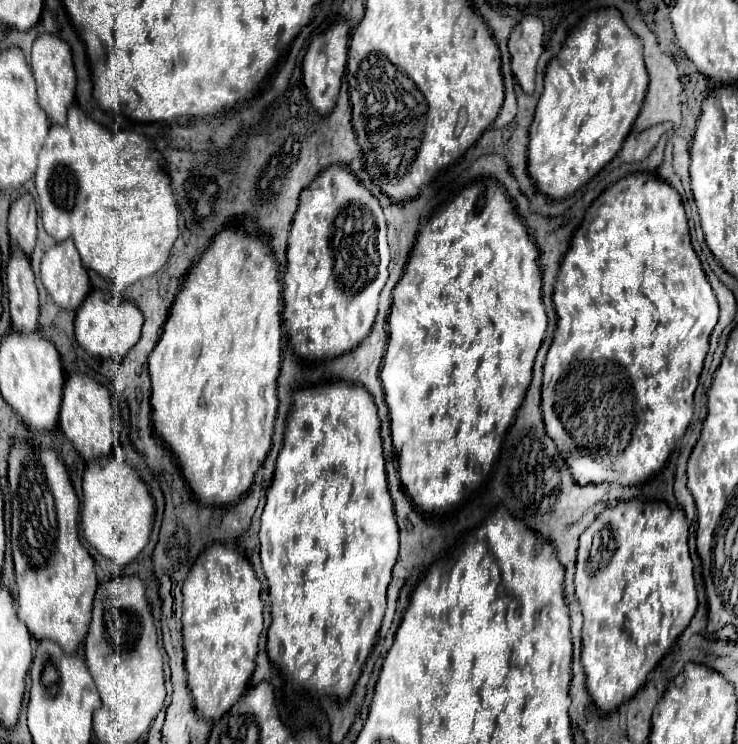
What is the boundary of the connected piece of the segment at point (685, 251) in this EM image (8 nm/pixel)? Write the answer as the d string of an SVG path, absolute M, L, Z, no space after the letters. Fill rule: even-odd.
M639 172L621 178L615 182L611 188L607 188L589 208L589 216L585 214L585 220L581 228L575 232L573 242L569 252L565 254L557 280L555 280L555 294L553 294L555 310L557 310L557 330L553 334L551 348L547 352L545 364L543 364L543 420L545 420L545 430L549 438L557 444L557 450L561 458L567 462L573 480L579 486L585 484L617 484L617 486L637 486L649 480L651 476L659 474L673 452L677 440L685 434L691 416L693 416L693 392L699 384L699 376L703 370L703 360L709 350L709 336L719 320L719 304L717 298L711 290L711 284L707 282L707 276L701 268L701 262L691 246L689 238L689 224L685 216L685 208L681 204L679 192L669 186L665 180ZM577 364L581 366L581 380L577 384ZM613 376L617 378L617 384L605 384L603 378Z

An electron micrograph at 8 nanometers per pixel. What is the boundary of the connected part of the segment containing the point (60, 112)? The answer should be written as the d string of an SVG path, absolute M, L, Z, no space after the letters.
M53 34L39 36L31 48L31 70L37 82L37 102L47 114L49 122L65 124L67 108L75 100L75 68L73 68L73 56L69 44Z

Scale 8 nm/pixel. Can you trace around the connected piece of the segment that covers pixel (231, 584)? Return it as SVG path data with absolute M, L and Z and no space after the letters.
M223 544L209 546L195 560L185 580L181 632L183 632L183 648L185 648L187 686L193 696L193 706L197 714L209 722L215 722L225 712L229 712L229 708L239 700L239 696L249 686L249 678L255 670L259 634L263 630L263 604L259 594L261 594L261 584L249 560L237 550L225 548Z

